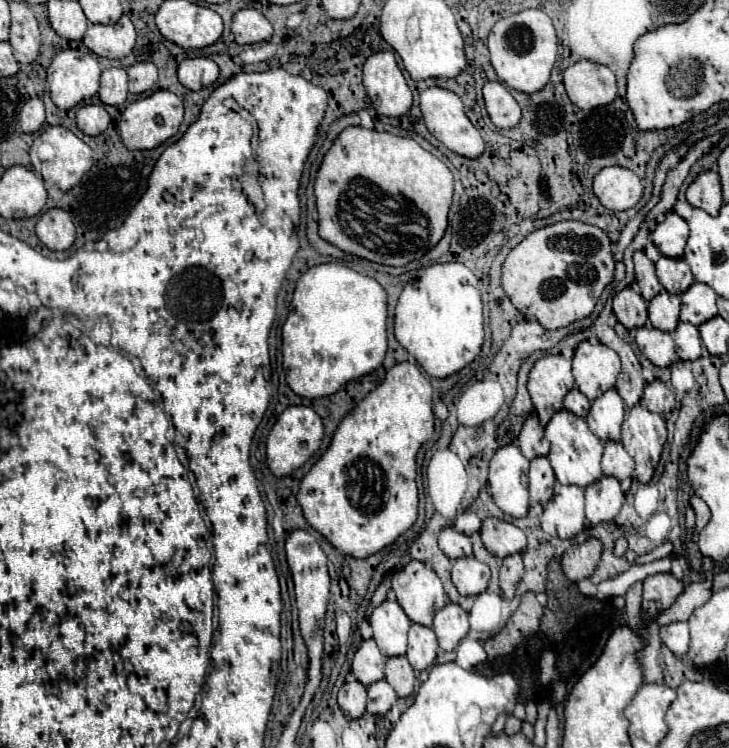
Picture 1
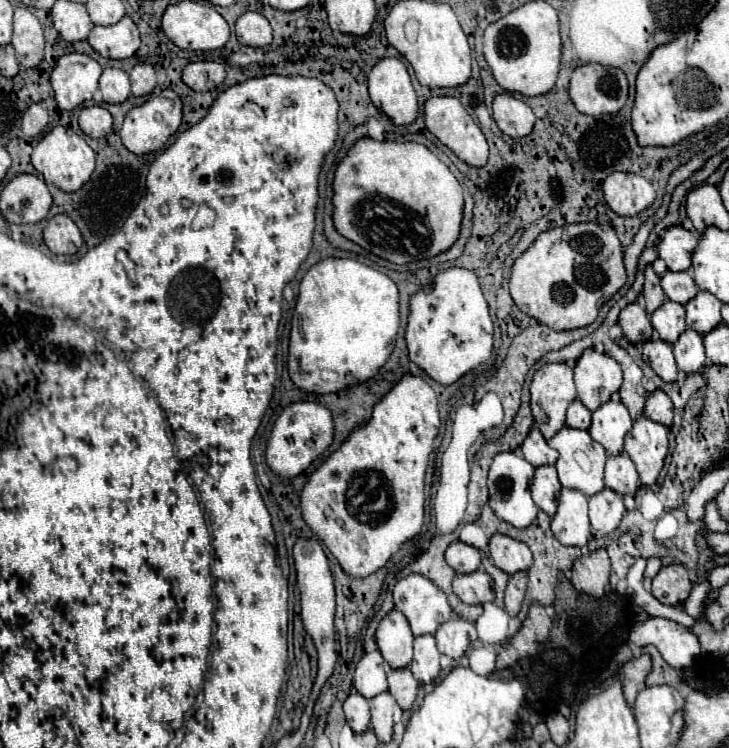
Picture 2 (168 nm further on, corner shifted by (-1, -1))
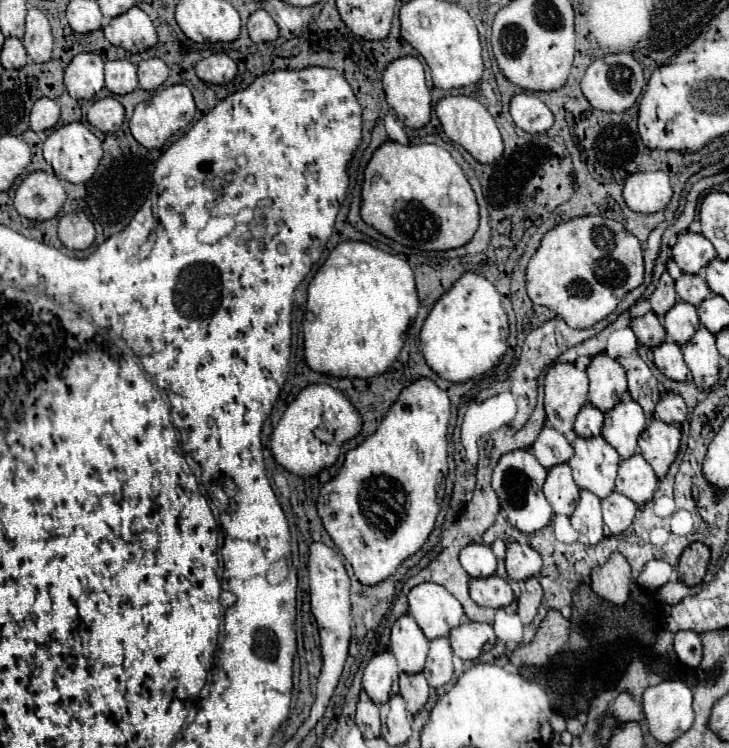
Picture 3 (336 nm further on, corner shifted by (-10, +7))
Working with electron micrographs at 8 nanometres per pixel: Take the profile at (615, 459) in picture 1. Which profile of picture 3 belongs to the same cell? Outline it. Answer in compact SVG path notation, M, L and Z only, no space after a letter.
M634 454L632 458L620 462L616 492L624 494L626 498L642 506L652 500L656 488L658 488L658 478L650 468L650 464L642 458L642 454Z

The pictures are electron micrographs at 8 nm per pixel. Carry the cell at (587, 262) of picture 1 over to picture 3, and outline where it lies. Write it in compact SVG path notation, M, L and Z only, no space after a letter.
M602 216L572 218L552 228L544 234L526 270L532 302L550 308L572 328L590 328L604 320L642 282L644 258L640 240L624 230L620 222Z

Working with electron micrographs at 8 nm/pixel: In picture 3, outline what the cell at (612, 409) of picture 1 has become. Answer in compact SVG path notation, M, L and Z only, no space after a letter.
M628 400L620 402L614 410L604 414L602 436L604 440L616 448L622 458L630 458L638 452L638 436L646 428L646 418L638 402Z

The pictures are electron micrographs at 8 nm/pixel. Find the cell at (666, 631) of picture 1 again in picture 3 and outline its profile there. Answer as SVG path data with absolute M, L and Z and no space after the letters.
M676 632L674 636L674 650L678 654L678 658L690 666L690 668L696 668L700 664L700 658L702 658L702 642L698 638L696 632Z

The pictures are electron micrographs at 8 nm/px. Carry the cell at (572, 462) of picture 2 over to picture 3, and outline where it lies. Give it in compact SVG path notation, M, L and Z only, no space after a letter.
M576 438L572 442L574 456L568 460L578 488L594 492L600 500L614 492L618 452L602 438Z

